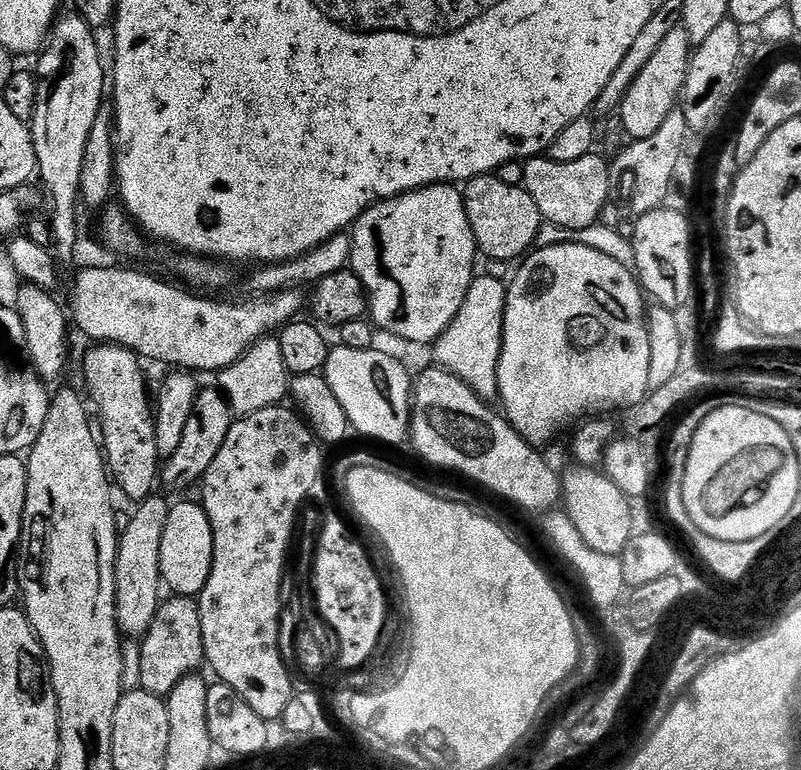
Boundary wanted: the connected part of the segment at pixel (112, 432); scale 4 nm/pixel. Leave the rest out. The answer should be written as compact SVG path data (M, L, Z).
M100 342L95 346L92 346L92 349L89 350L88 353L84 356L84 380L88 383L88 392L87 395L90 397L92 395L91 403L94 405L96 403L96 408L100 411L100 420L98 416L98 432L102 437L102 451L106 457L106 463L108 466L108 470L111 476L111 479L115 481L118 485L120 483L120 488L125 492L126 495L132 499L132 502L139 502L142 500L148 499L149 496L153 495L157 491L158 488L158 477L162 472L162 457L158 454L158 442L156 441L156 413L154 411L154 400L148 397L148 380L144 377L144 368L145 365L142 363L141 357L137 356L136 353L132 352L129 348L124 348L121 344L111 344Z

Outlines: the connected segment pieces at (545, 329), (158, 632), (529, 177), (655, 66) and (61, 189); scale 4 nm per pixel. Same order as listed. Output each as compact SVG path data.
M575 242L537 247L520 266L521 268L516 272L516 277L513 278L512 282L510 280L507 285L504 345L500 351L498 370L496 371L498 374L498 400L499 403L504 403L502 412L508 423L512 425L512 429L527 444L541 446L540 444L550 443L563 428L570 427L569 429L571 429L573 425L585 418L596 418L601 414L608 414L604 412L616 412L619 408L632 410L643 403L650 392L646 379L646 373L650 370L650 338L648 337L646 303L644 304L646 296L634 275L633 269L622 266L622 262L614 262L614 258L610 258L606 254L598 254L598 250L590 250L590 246L582 246Z
M172 594L161 603L155 618L152 620L152 625L148 627L147 632L140 640L140 661L142 662L140 688L161 698L167 697L168 692L174 690L174 686L178 686L178 682L182 682L182 678L193 675L199 669L196 668L199 664L205 663L200 605L193 597Z
M599 154L578 158L578 162L554 162L547 155L533 156L523 161L523 187L534 198L541 217L547 223L562 228L585 228L597 223L608 204L608 191L612 188L614 177L609 161Z
M681 26L670 30L670 34L666 34L666 39L651 55L650 62L642 66L642 70L626 90L618 109L620 124L624 127L628 138L632 140L650 138L650 134L655 134L662 127L662 122L666 122L666 114L670 114L670 110L681 103L693 51L694 46L690 42L690 34L686 34L686 30Z
M71 14L72 16L64 16L61 15L59 19L57 19L56 23L52 26L52 31L46 41L46 47L39 53L38 59L40 61L37 62L36 68L34 67L35 75L38 77L36 82L36 109L34 110L34 114L32 115L31 121L30 121L30 127L32 130L32 141L34 142L34 154L36 155L36 163L38 165L38 180L41 180L42 183L44 183L44 188L46 191L49 192L50 195L52 195L52 218L50 217L50 225L52 230L52 241L51 243L54 245L54 252L57 257L61 261L68 260L72 256L72 251L76 248L76 204L78 208L78 201L80 200L80 179L82 178L82 158L86 155L86 138L90 138L90 130L94 126L94 118L98 118L98 110L101 108L104 103L106 103L106 60L104 64L104 60L102 57L100 57L100 48L98 45L96 45L96 36L97 33L88 25L87 21L83 19L79 14Z

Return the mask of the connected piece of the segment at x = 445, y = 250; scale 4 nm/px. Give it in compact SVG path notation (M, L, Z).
M451 183L431 184L403 192L401 196L392 196L389 200L377 200L356 219L350 229L350 237L350 268L368 293L367 315L371 323L381 333L389 332L400 340L431 345L454 322L472 281L478 275L478 249L470 230L470 218L466 214L461 189Z

